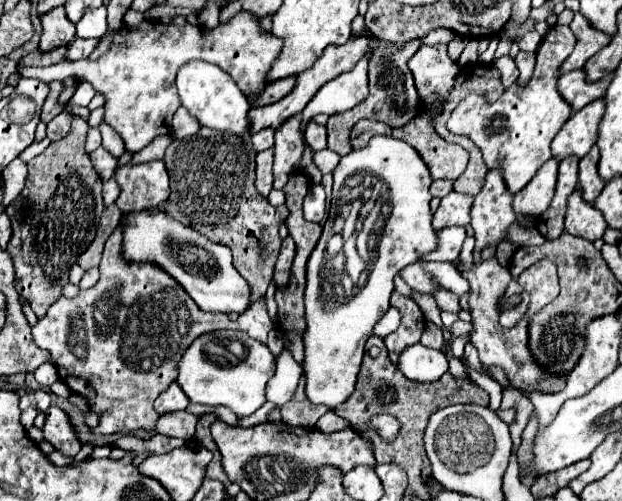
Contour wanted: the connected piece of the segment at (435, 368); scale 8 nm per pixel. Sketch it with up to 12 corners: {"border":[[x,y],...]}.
{"border":[[417,343],[397,367],[413,381],[437,381],[447,371],[443,351]]}

